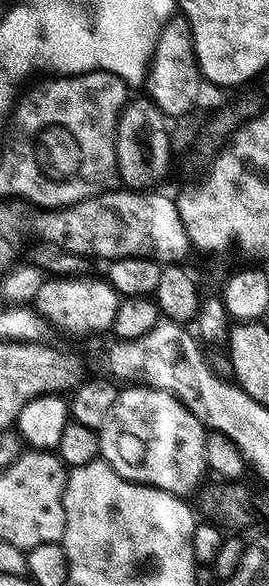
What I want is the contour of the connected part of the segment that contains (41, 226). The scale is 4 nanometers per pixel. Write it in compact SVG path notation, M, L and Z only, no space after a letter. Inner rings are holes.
M114 189L106 190L104 193L91 198L84 199L82 203L75 203L72 207L66 207L64 209L55 210L44 210L39 213L33 221L33 231L38 240L44 241L46 243L60 243L63 244L66 251L70 251L72 255L84 255L86 257L94 257L93 255L98 255L99 258L105 259L104 261L112 261L114 259L122 259L123 257L143 257L144 259L153 259L156 263L162 265L168 265L171 263L184 264L186 262L185 258L189 254L194 254L195 248L193 242L187 237L187 229L183 229L183 221L179 221L179 209L177 208L176 198L170 197L169 199L165 195L145 195L149 193L138 193L133 189L120 189L121 191L113 191Z

